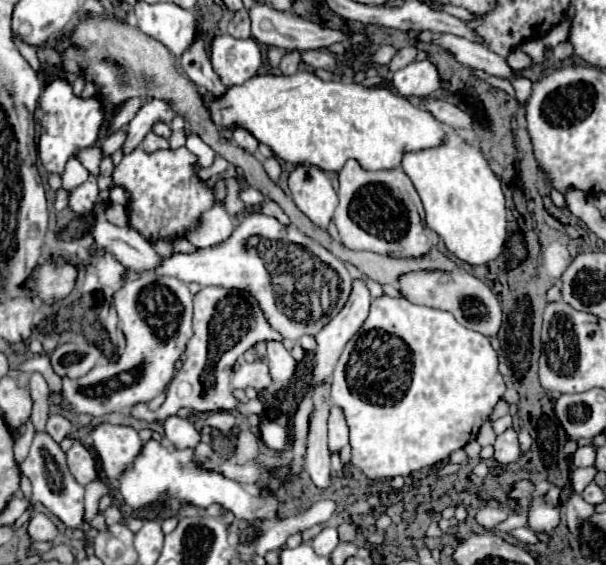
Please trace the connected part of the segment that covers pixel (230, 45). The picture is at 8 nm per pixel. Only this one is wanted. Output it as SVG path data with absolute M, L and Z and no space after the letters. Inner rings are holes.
M229 34L211 38L211 64L225 86L237 86L253 78L261 60L261 48L253 38L239 40Z

